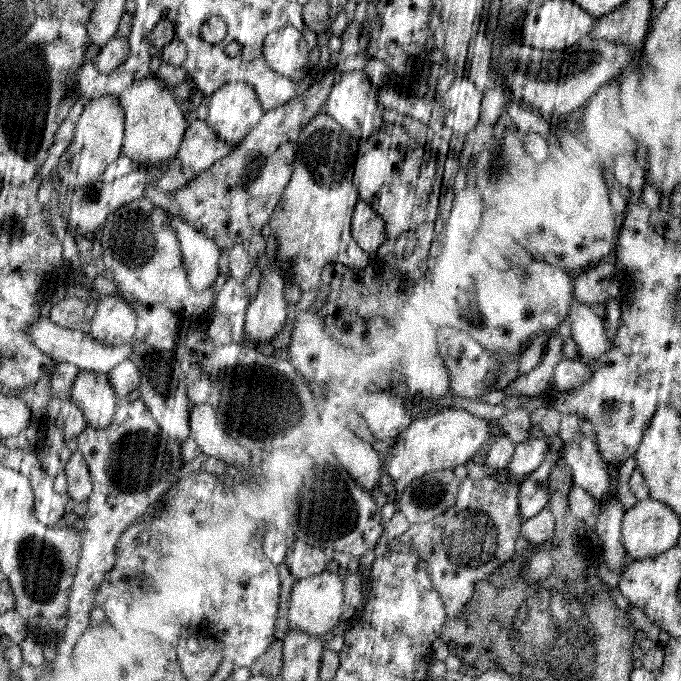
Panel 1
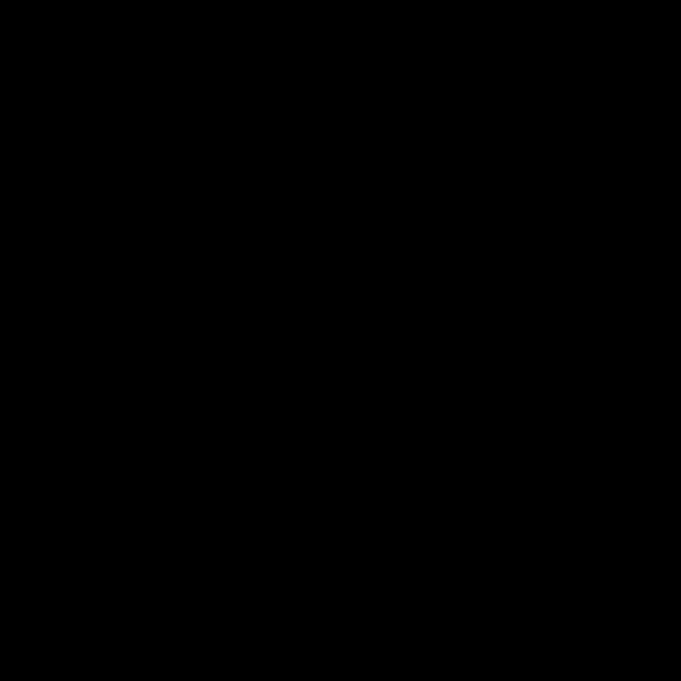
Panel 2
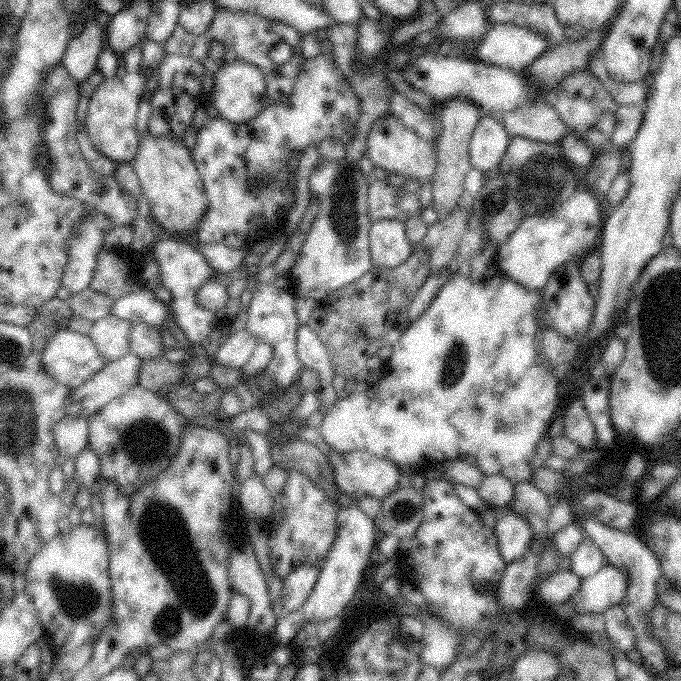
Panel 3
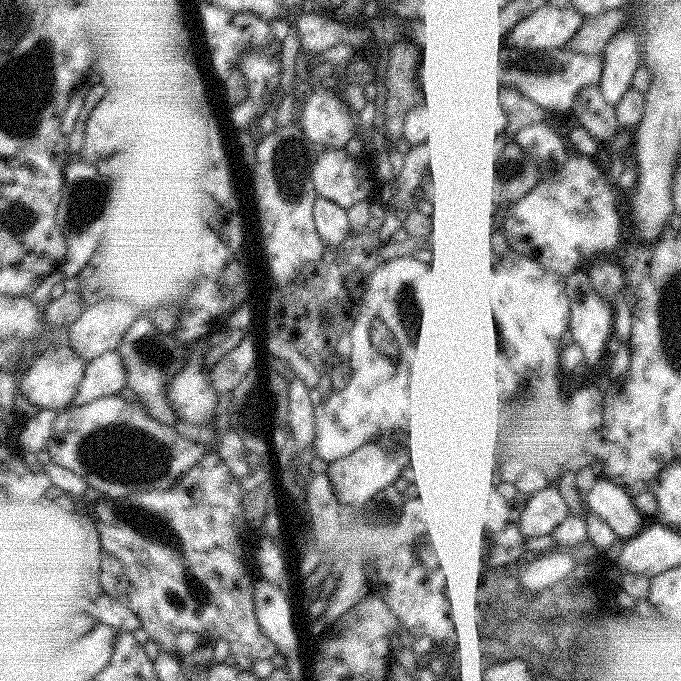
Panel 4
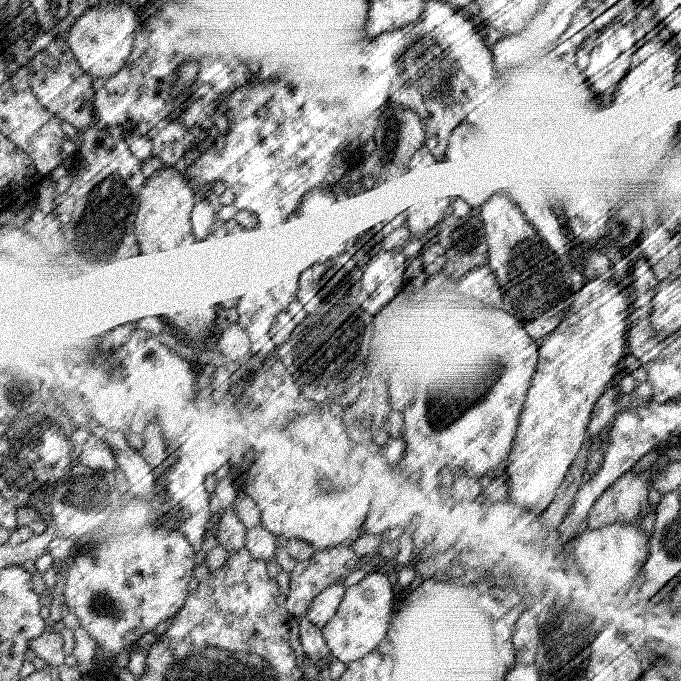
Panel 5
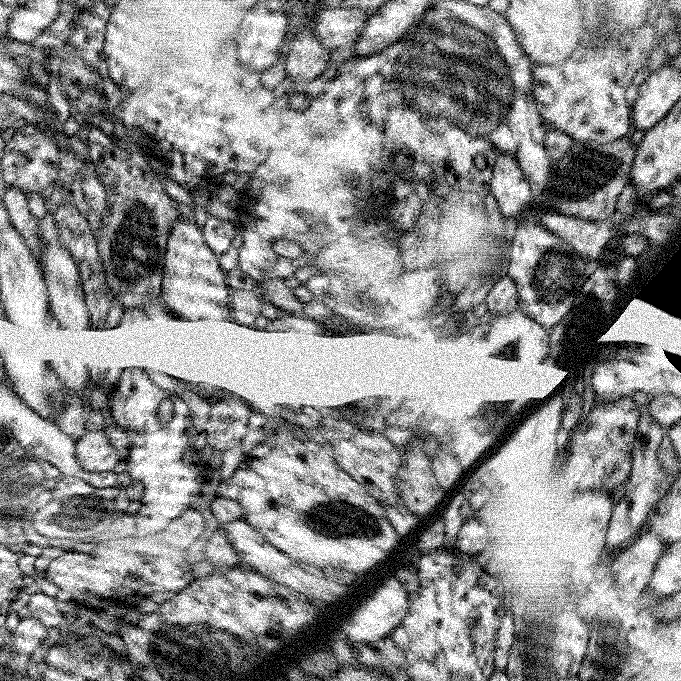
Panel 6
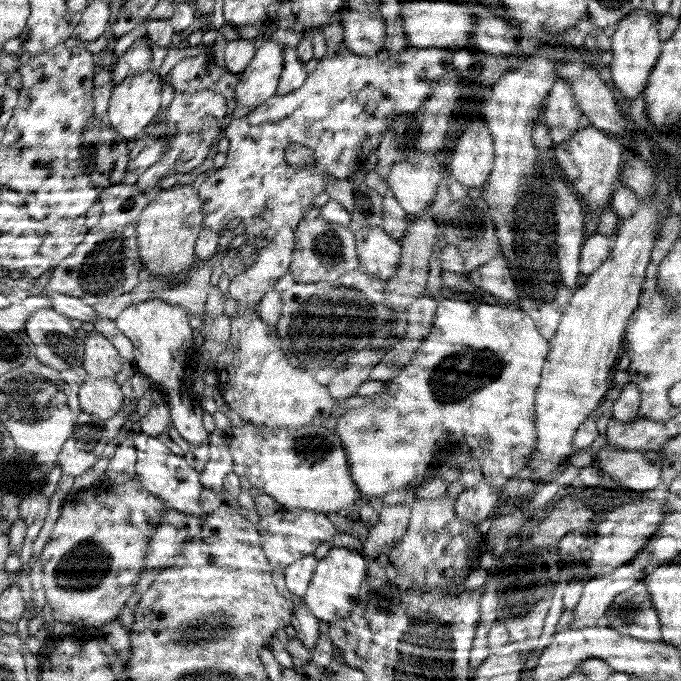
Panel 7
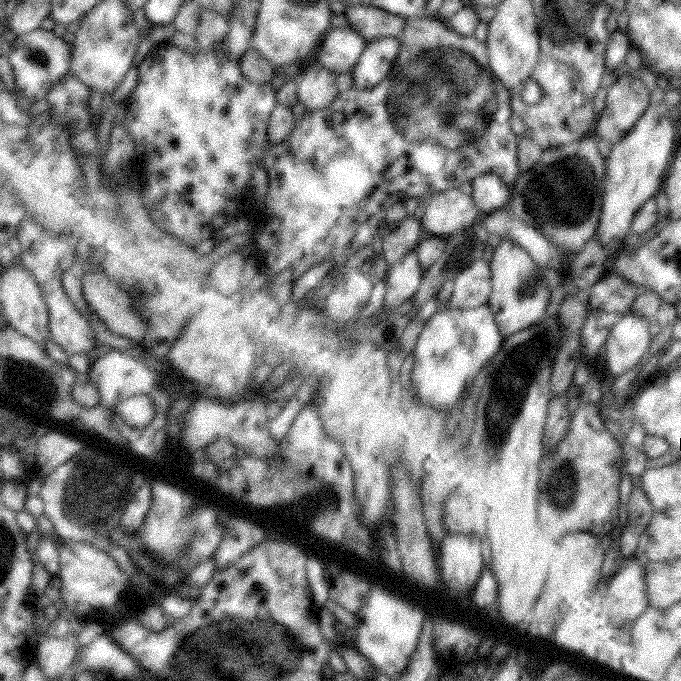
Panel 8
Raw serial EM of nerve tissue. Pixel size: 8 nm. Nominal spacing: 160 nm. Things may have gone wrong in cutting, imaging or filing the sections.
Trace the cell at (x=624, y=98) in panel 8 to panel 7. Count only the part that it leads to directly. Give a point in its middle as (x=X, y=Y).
(x=636, y=47)

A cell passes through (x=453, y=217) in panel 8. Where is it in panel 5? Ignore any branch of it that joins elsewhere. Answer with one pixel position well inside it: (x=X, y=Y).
(x=429, y=206)

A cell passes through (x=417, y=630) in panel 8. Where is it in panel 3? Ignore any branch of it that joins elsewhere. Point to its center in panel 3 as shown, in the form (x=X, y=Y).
(x=337, y=582)

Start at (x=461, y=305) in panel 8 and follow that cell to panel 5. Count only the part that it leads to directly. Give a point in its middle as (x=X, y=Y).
(x=482, y=284)

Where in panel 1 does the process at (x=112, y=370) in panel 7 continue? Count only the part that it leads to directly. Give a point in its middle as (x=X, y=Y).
(x=115, y=325)

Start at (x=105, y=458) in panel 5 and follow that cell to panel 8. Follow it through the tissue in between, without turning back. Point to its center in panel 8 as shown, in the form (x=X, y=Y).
(x=60, y=445)

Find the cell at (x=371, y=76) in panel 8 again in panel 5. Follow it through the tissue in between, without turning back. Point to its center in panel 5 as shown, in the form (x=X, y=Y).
(x=404, y=5)

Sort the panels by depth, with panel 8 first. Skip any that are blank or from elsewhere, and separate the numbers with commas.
8, 6, 5, 7, 3, 4, 1

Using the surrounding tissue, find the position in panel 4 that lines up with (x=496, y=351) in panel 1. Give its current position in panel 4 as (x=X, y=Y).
(x=511, y=361)

